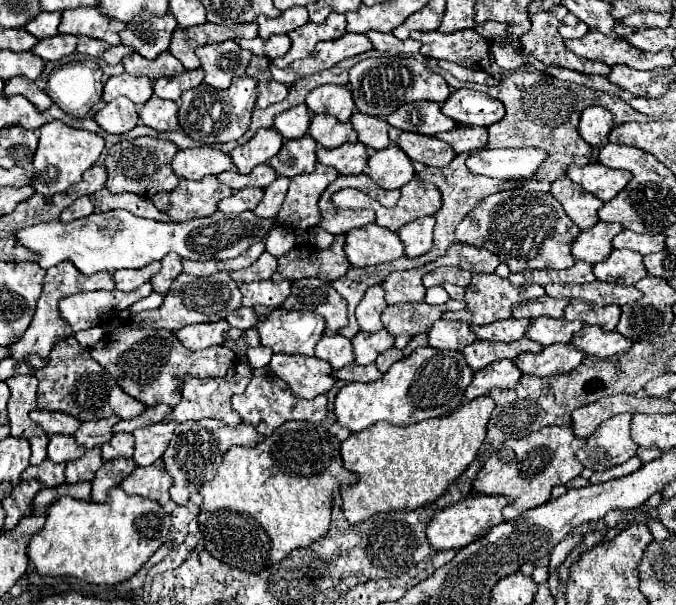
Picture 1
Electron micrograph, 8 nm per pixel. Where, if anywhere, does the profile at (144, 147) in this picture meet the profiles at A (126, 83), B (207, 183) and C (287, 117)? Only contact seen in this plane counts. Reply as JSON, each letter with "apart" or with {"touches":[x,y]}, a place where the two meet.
{"A":"apart","B":{"touches":[166,190]},"C":"apart"}

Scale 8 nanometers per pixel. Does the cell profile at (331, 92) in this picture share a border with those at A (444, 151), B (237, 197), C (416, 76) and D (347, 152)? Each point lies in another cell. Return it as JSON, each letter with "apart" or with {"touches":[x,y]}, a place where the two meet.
{"A":"apart","B":"apart","C":{"touches":[352,98]},"D":"apart"}

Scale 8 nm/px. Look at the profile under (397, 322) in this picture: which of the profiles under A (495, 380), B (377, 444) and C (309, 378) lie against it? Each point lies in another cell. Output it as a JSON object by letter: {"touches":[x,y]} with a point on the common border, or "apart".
{"A":"apart","B":"apart","C":"apart"}

